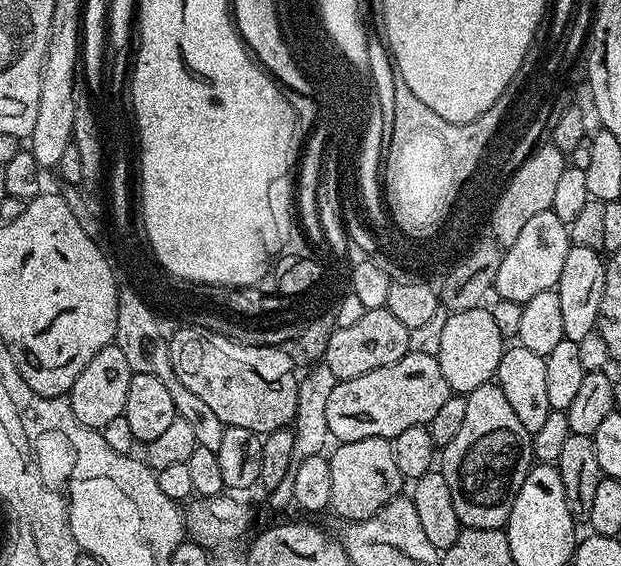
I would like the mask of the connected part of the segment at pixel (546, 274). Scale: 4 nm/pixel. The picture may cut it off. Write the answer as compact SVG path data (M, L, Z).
M544 210L539 212L539 216L526 224L519 232L519 236L515 239L515 244L509 246L501 256L499 264L499 272L493 281L493 290L497 298L503 300L511 300L524 304L527 300L531 300L531 296L539 296L539 292L547 292L556 287L559 276L563 276L563 263L567 261L567 252L570 247L569 227L563 220L559 220L559 216L555 216L553 210Z

